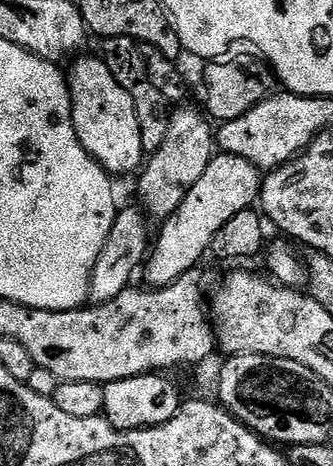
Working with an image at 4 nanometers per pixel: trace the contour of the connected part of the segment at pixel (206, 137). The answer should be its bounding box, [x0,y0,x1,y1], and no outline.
[138,108,216,220]

